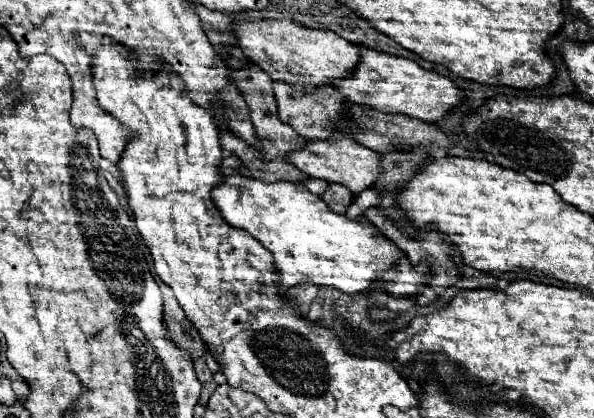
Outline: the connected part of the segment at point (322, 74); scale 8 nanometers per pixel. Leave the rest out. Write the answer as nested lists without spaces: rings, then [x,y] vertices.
[[[294,20],[240,22],[234,26],[234,34],[244,54],[272,80],[294,84],[302,92],[313,92],[316,87],[348,78],[360,60],[360,48],[356,44],[350,44],[334,32],[306,28]]]

